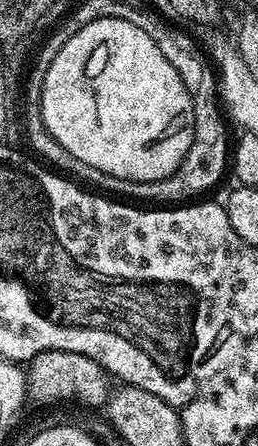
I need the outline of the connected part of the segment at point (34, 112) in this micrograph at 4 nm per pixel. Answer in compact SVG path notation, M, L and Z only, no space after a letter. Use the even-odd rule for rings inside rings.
M33 96L25 102L25 130L29 133L29 142L33 145L32 153L42 163L48 164L54 171L60 172L86 187L97 192L104 192L109 196L120 196L125 200L141 200L137 198L150 198L153 204L185 204L190 200L200 199L221 177L231 162L231 154L187 154L183 156L181 167L171 176L154 182L136 182L123 180L119 176L107 176L107 172L99 172L99 168L91 168L83 164L83 160L75 160L63 144L59 144L53 136L45 131L43 116L41 115L40 97Z

